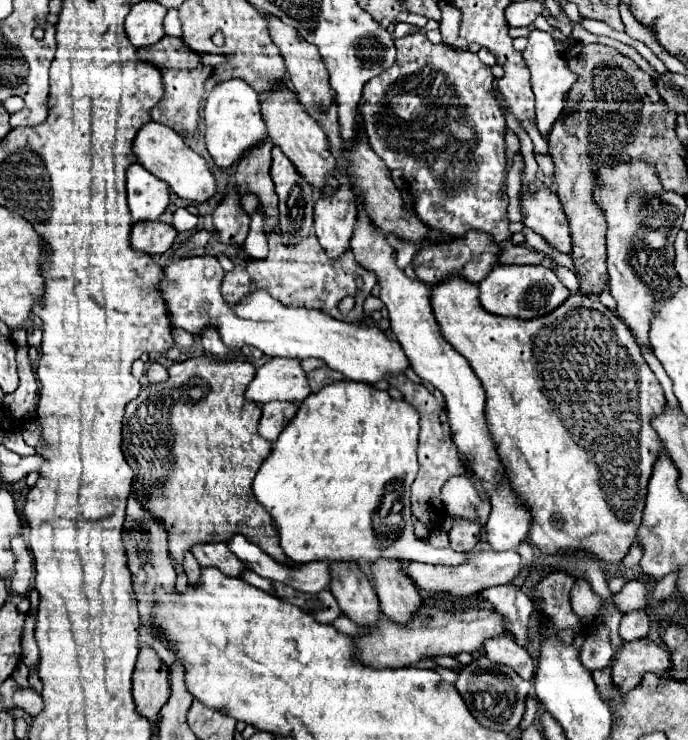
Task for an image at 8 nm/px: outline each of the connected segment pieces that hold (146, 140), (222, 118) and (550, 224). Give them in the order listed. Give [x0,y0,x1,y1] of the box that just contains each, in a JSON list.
[[133,120,215,202],[203,78,267,168],[519,182,571,252]]

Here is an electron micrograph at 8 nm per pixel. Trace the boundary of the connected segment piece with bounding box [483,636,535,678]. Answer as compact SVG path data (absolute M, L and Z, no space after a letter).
M507 636L487 640L483 650L489 660L495 660L495 664L505 664L505 666L513 668L523 678L531 678L535 674L535 664L533 664L533 658L529 656L529 652Z

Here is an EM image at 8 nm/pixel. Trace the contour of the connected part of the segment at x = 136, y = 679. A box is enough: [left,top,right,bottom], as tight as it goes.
[133,646,169,720]

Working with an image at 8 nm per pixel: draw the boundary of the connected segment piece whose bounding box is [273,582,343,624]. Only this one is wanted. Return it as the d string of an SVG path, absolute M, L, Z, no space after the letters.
M275 582L273 588L275 588L275 594L279 598L299 606L303 612L309 612L317 622L331 624L335 618L343 616L337 600L333 598L333 594L329 590L323 590L317 594L303 594L303 592L293 590L287 584L281 584L281 582Z

